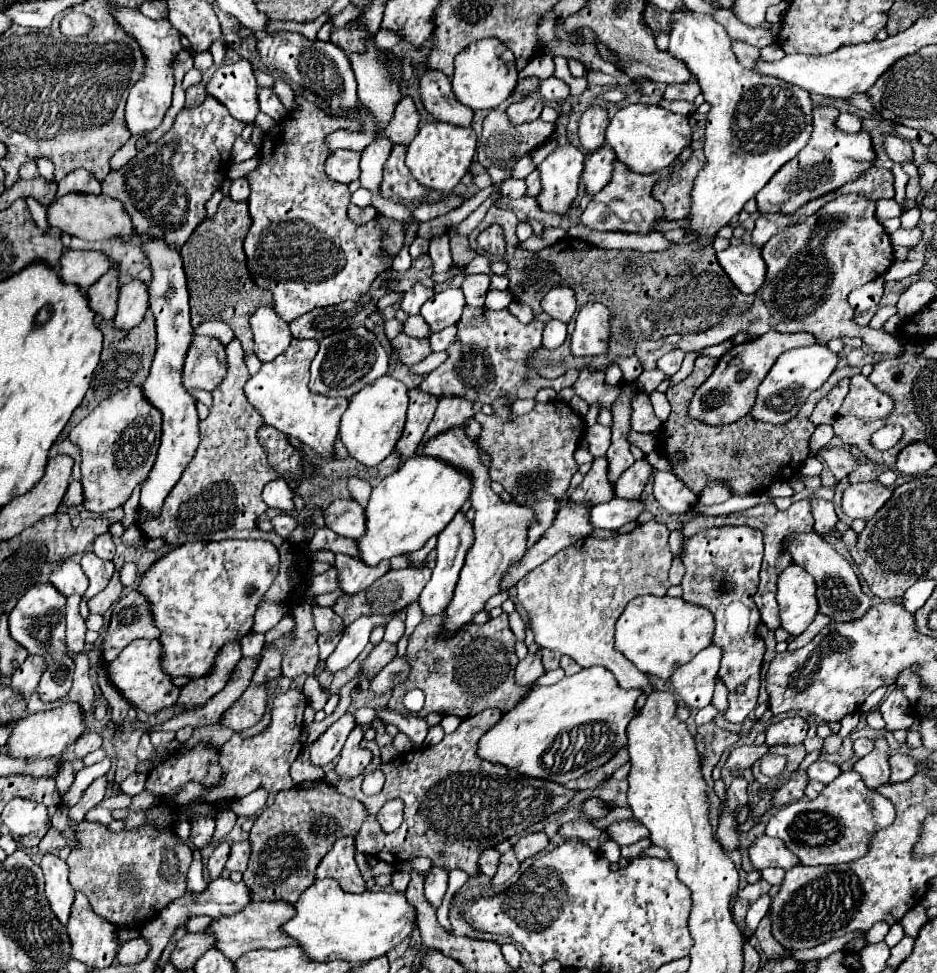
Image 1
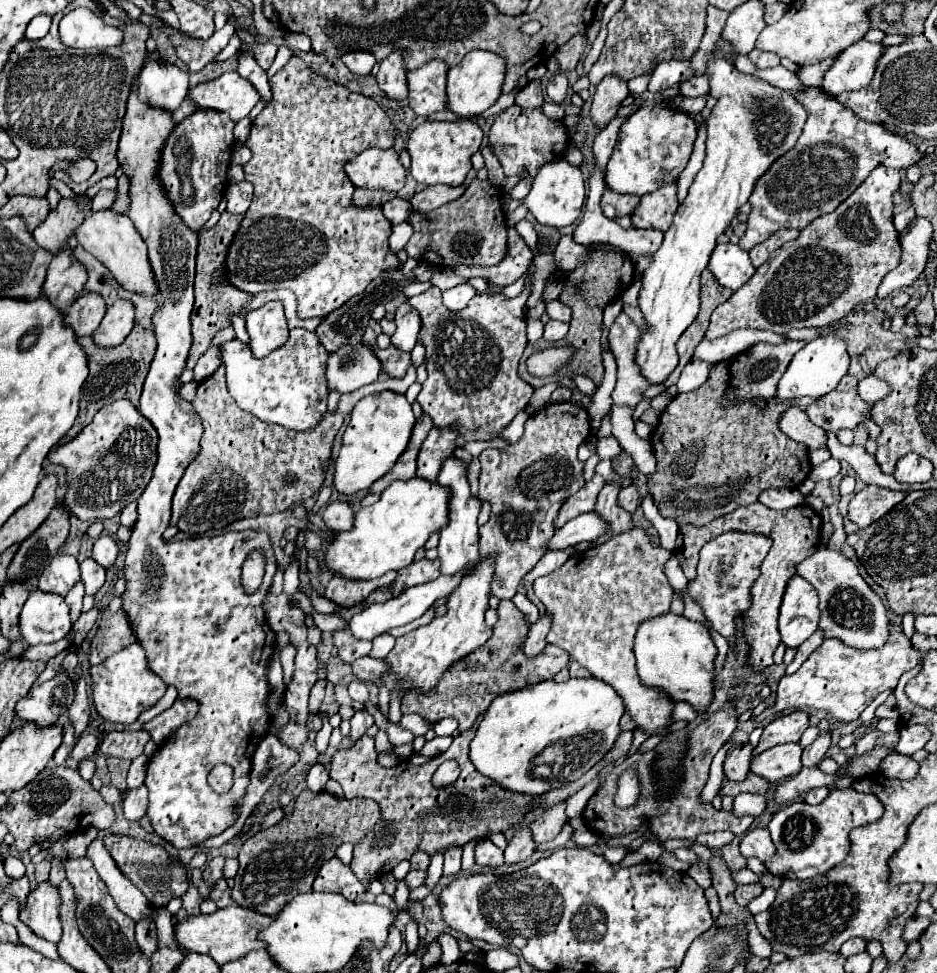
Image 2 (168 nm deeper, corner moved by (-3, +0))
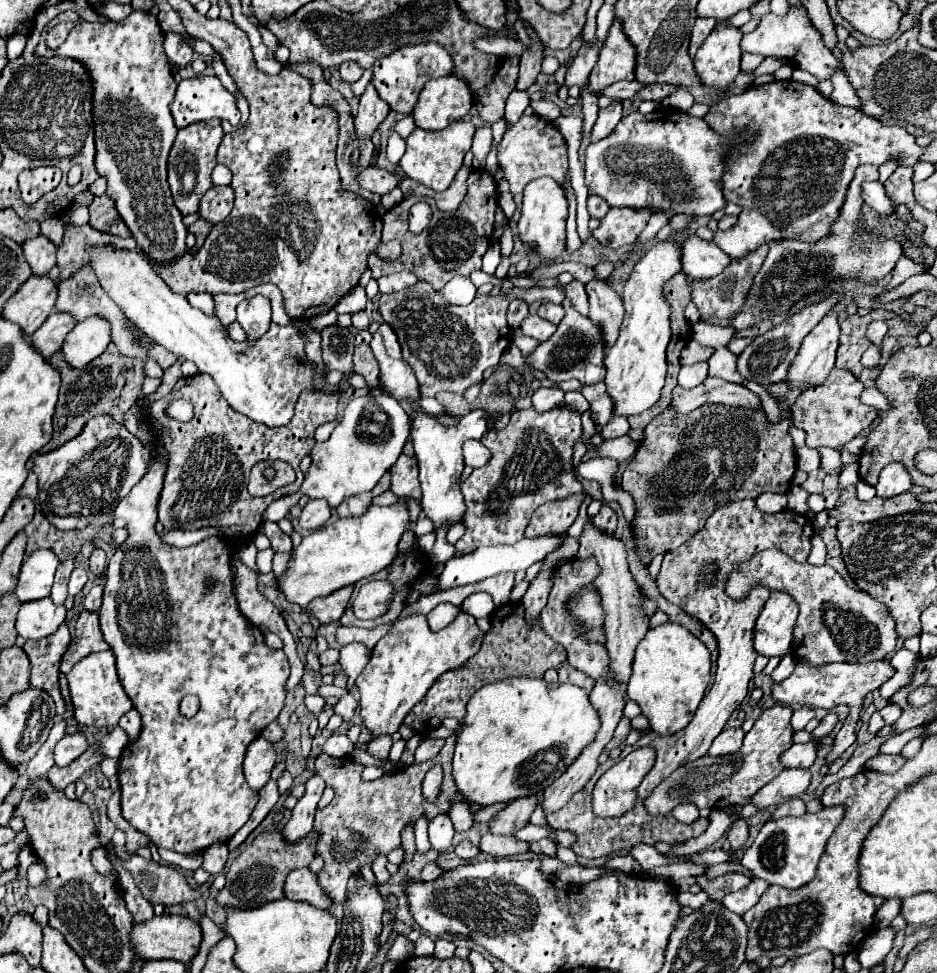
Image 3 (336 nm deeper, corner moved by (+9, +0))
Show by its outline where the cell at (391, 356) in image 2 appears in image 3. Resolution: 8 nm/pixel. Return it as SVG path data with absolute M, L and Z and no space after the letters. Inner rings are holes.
M358 345L354 351L354 373L362 375L370 387L378 387L378 365L372 357L370 345Z

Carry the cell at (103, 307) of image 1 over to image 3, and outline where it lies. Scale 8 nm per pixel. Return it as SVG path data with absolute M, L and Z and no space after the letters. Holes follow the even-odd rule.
M54 311L48 315L48 319L42 323L42 327L32 333L30 343L40 355L44 355L44 359L48 359L52 353L60 351L64 337L72 331L74 325L76 325L76 321L72 321L72 317L68 317L68 313Z

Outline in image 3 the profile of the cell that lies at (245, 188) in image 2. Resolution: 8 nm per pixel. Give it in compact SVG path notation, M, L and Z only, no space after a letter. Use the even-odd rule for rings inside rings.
M226 185L226 187L212 187L200 199L198 215L202 219L206 219L208 223L216 225L216 223L220 223L220 221L224 221L228 217L228 213L232 211L232 201L234 201L234 193L232 193L230 185Z

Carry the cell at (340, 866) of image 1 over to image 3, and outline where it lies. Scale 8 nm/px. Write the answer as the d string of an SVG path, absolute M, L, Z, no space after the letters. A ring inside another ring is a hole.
M308 867L296 869L286 877L284 897L292 901L304 901L304 903L316 905L318 909L330 909L332 905L332 901L324 897L324 891L320 889L320 885L316 885L316 873L312 873Z

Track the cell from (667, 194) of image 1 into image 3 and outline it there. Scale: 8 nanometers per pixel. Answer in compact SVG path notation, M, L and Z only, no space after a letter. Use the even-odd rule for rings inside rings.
M610 209L600 221L600 227L592 231L592 235L610 249L628 247L642 233L650 215L652 213L648 211L636 213L632 209Z

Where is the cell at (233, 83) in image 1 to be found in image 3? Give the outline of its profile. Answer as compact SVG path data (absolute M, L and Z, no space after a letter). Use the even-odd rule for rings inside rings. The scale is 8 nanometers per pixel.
M208 75L180 81L170 111L178 129L206 119L228 119L232 125L240 123L234 95L222 87L218 77Z

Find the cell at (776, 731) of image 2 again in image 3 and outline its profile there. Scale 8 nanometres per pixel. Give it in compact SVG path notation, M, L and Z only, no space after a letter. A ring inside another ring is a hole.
M788 705L768 707L754 721L754 727L746 733L744 745L740 747L740 751L736 751L734 755L722 755L722 757L704 755L696 761L690 761L678 767L644 801L648 815L666 817L680 803L692 803L698 809L704 809L704 807L726 809L726 807L738 807L738 805L744 807L746 803L750 803L750 799L784 769L780 763L780 755L792 745L792 735L794 735L790 717L792 717L792 709ZM732 765L736 773L730 773Z

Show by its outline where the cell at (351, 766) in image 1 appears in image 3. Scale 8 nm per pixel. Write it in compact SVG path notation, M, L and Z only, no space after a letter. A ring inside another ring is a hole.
M346 693L346 695L340 697L340 701L334 705L334 711L336 711L338 715L342 715L344 721L348 721L348 719L352 719L356 707L358 707L358 703L354 701L354 697L352 697L350 693Z

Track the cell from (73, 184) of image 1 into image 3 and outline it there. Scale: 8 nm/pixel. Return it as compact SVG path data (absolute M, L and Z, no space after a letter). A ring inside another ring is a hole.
M44 235L26 241L22 249L24 249L26 263L30 265L34 275L46 275L56 265L56 247Z

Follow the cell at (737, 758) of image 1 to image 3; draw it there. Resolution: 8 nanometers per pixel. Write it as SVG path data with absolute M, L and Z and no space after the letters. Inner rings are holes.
M814 743L806 745L792 745L788 751L782 753L780 761L784 767L812 767L816 761L818 747Z

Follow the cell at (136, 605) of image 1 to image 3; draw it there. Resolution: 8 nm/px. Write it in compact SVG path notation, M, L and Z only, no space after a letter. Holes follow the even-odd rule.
M80 613L76 619L76 635L70 641L62 661L60 661L60 673L68 673L78 661L82 661L86 655L96 651L106 651L108 645L104 645L104 637L100 637L100 625L98 625L98 613Z

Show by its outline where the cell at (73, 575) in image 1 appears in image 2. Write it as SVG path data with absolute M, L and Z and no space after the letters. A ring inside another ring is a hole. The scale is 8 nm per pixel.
M58 555L44 569L38 581L40 591L66 595L80 581L80 565L72 555Z

